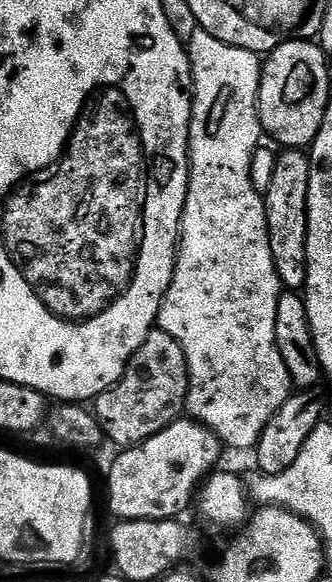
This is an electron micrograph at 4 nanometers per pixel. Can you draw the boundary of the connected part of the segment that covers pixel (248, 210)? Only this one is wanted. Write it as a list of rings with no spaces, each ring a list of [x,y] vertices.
[[[202,30],[193,34],[193,38],[186,41],[187,54],[191,58],[191,173],[187,183],[187,197],[183,207],[183,222],[179,226],[179,247],[175,257],[175,273],[171,279],[169,290],[161,302],[161,310],[157,321],[158,331],[169,334],[169,338],[176,340],[187,359],[187,406],[186,415],[192,420],[198,420],[206,428],[211,429],[228,449],[254,449],[259,443],[265,426],[281,410],[281,406],[292,396],[293,385],[289,378],[289,370],[285,366],[285,358],[281,358],[281,350],[277,346],[277,302],[285,289],[277,278],[277,266],[273,266],[273,250],[269,246],[269,226],[267,225],[267,205],[264,197],[253,186],[251,177],[251,163],[253,154],[264,139],[263,124],[259,120],[259,78],[261,75],[260,53],[241,50],[237,46],[229,46],[213,34]]]

